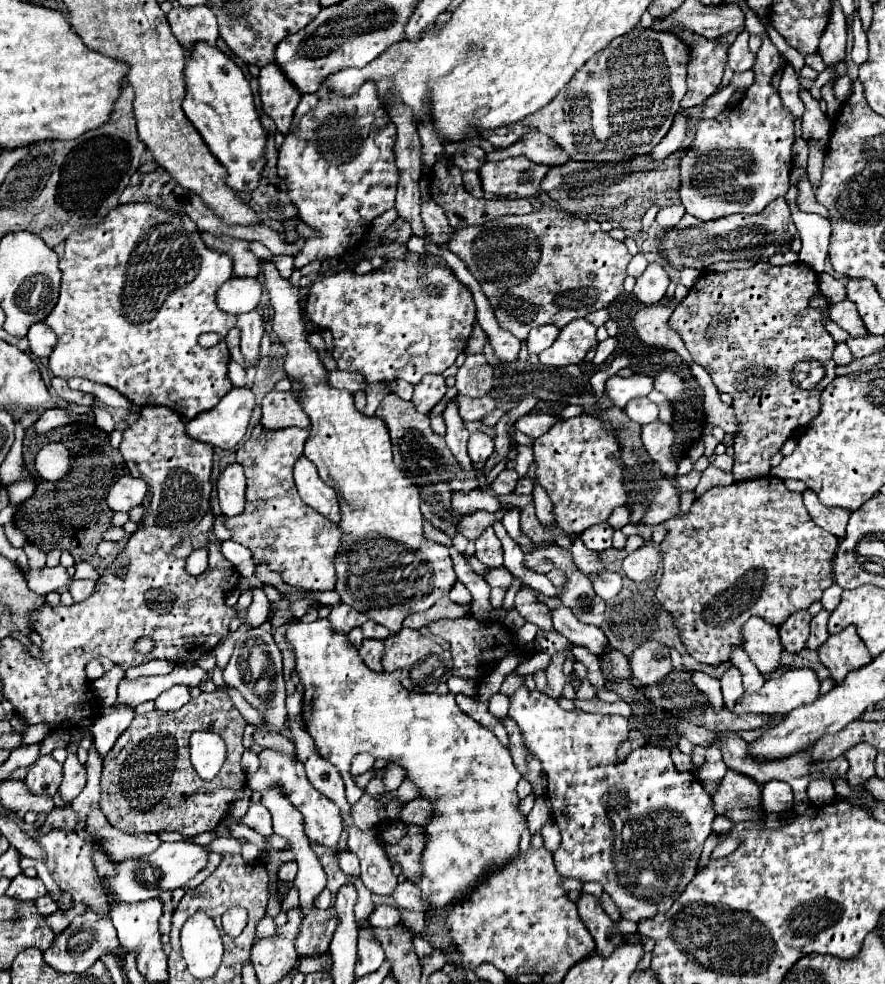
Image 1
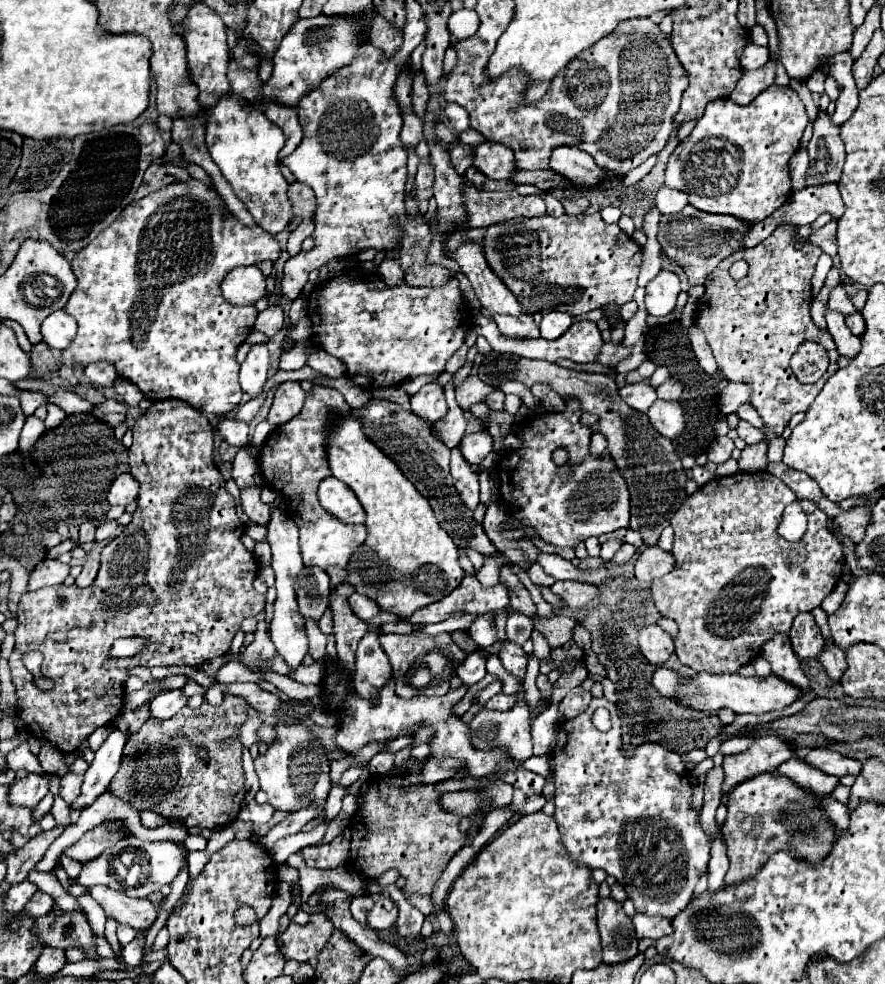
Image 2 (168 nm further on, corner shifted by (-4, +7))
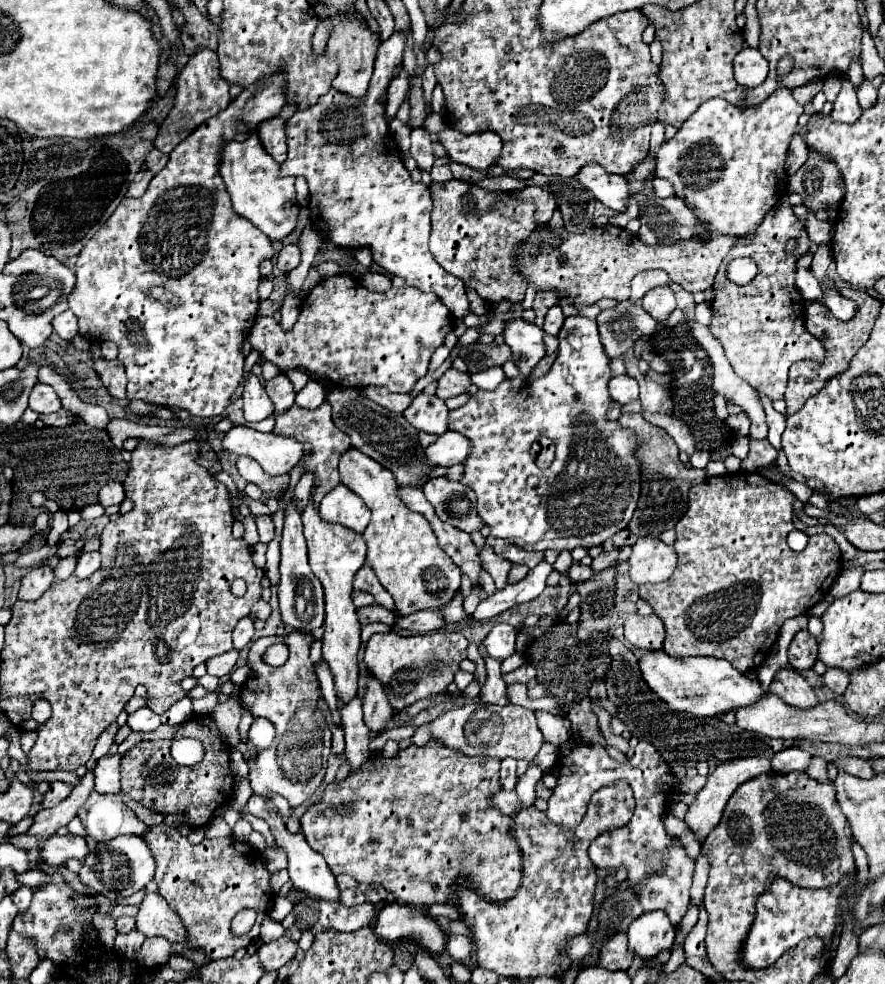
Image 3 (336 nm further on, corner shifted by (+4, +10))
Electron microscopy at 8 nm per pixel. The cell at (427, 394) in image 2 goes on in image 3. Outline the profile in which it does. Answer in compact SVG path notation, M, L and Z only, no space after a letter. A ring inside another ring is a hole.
M419 393L413 397L411 405L403 411L405 419L419 431L425 433L445 433L447 431L447 419L449 419L449 409L443 399L437 395L425 395Z

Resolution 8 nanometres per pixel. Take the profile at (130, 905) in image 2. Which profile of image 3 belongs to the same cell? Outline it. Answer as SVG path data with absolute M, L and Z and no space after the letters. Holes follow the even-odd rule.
M147 893L139 905L135 929L141 931L145 937L163 935L169 941L183 941L187 939L187 931L175 911L171 911L165 899L159 893Z

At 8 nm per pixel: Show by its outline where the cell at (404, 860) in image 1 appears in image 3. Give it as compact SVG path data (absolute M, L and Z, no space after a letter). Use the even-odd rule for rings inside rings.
M429 741L427 745L423 747L407 747L407 749L401 749L397 751L395 757L391 759L385 759L381 755L373 755L369 757L363 767L355 773L349 773L347 779L339 785L331 783L327 787L327 791L323 793L323 799L315 805L311 805L305 815L301 817L301 829L303 829L303 835L307 839L307 843L325 857L329 869L335 873L335 875L341 875L341 873L347 873L351 875L353 879L357 879L359 883L381 883L389 893L393 893L393 897L401 903L401 905L409 905L409 907L429 907L433 903L447 903L451 899L451 893L453 893L453 885L463 879L463 881L469 881L475 891L479 891L485 899L489 901L505 901L505 899L511 899L511 895L515 895L515 891L519 889L519 883L521 883L521 855L519 855L519 847L515 843L515 839L511 837L511 827L513 827L513 817L509 815L503 815L499 813L495 807L489 805L489 795L497 793L501 789L499 785L499 759L487 759L487 757L467 757L455 749L447 749L435 741Z

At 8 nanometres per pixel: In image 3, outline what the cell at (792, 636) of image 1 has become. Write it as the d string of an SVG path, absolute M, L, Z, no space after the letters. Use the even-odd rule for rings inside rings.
M801 629L795 633L789 645L789 665L797 671L809 669L817 661L817 651L817 639L807 629Z

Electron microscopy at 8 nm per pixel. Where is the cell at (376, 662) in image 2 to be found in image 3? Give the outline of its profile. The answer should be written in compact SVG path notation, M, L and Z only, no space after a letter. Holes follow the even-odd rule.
M367 673L367 689L363 695L363 719L371 731L379 731L385 721L393 715L393 707L387 703L383 683L375 675Z

